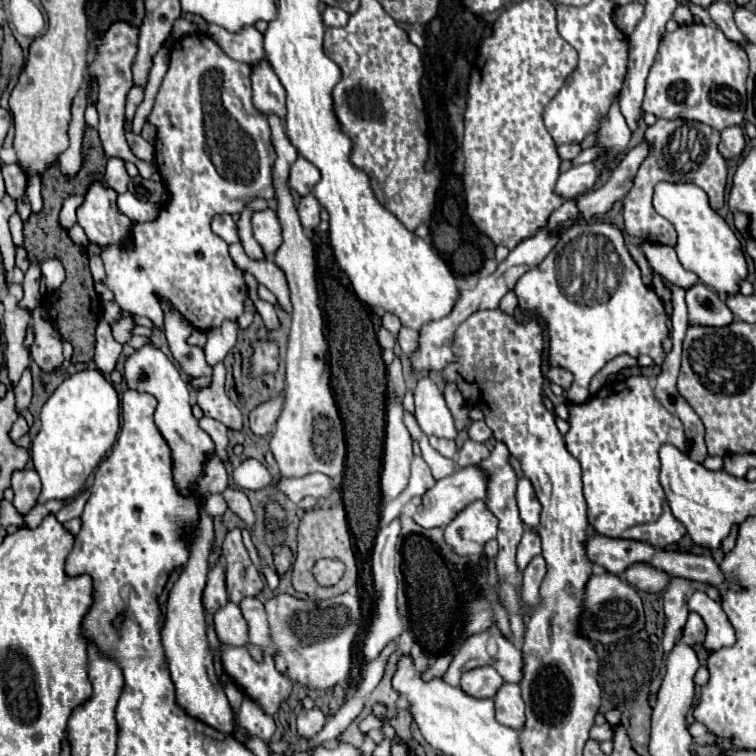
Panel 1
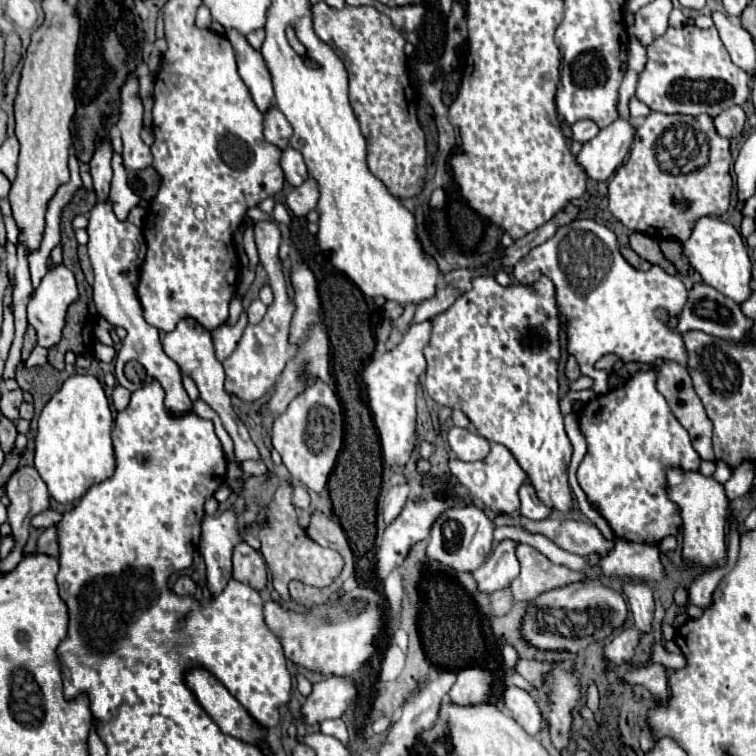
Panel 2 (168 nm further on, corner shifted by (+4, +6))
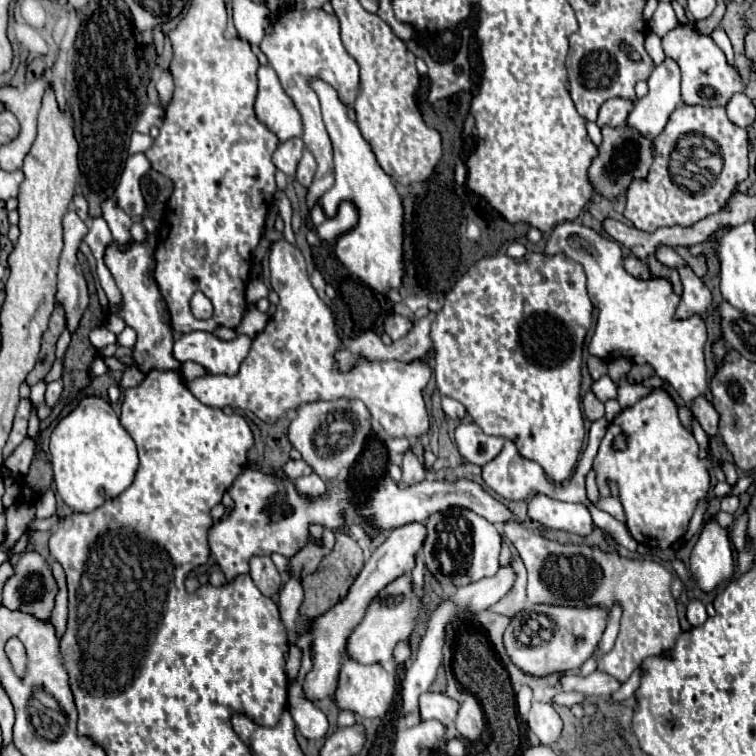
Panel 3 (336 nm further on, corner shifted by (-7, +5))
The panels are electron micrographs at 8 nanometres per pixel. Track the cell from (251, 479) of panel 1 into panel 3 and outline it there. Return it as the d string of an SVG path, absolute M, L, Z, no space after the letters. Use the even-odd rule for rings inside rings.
M193 331L175 341L173 357L191 359L207 369L213 375L235 375L241 361L247 357L251 347L251 337L239 335L233 341L221 341L213 333Z

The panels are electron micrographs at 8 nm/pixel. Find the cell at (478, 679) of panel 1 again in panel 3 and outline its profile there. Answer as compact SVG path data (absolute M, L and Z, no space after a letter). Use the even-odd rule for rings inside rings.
M465 695L455 723L457 723L457 731L467 741L479 741L481 739L481 733L485 729L485 717L483 717L483 711L481 711L481 707L473 695Z

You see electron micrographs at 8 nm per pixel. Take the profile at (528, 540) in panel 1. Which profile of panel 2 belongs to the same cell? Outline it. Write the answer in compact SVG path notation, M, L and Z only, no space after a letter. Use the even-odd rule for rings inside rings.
M514 540L500 542L488 560L478 570L474 570L474 578L482 592L492 594L502 590L518 576L520 562L516 558L516 546L518 542Z

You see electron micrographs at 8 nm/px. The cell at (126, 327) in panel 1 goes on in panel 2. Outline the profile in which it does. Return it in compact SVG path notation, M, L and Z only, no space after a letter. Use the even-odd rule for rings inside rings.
M100 318L94 327L94 334L96 334L101 343L113 346L112 336L110 336L111 330L115 330L115 326L106 322L104 318Z

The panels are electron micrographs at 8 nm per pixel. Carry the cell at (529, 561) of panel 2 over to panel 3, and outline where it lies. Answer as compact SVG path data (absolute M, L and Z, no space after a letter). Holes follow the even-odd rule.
M515 519L503 523L503 533L515 545L527 567L527 597L533 605L547 603L581 609L603 607L607 611L619 605L623 609L613 649L597 659L597 669L609 673L619 683L625 683L647 655L659 655L681 635L675 599L671 595L673 575L661 563L627 559L617 551L603 551L589 545L563 545L537 535Z

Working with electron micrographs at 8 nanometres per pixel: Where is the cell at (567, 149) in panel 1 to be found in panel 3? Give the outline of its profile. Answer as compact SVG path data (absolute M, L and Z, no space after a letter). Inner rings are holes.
M623 97L607 99L607 101L601 105L597 125L599 125L599 127L603 127L603 125L619 127L619 125L623 125L623 123L627 121L627 115L629 115L631 109L633 109L633 103L631 103L629 99L623 99Z

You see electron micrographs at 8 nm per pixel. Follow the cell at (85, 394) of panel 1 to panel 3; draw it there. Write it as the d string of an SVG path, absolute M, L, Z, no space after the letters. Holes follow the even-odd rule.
M85 397L79 407L57 423L51 433L49 453L59 497L77 513L89 513L107 499L121 495L139 467L131 435L121 427L111 405L101 397Z

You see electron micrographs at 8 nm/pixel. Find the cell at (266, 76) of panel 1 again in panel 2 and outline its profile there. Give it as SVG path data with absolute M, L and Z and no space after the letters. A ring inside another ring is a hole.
M276 106L268 108L264 112L264 138L284 150L284 148L288 148L290 136L292 136L292 126L284 118L284 114Z

